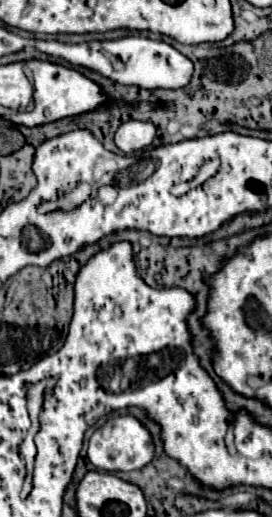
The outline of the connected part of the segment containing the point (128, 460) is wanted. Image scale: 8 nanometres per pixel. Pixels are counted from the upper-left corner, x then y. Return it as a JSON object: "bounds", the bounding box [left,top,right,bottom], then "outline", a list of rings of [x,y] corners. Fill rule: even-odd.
{"bounds":[88,416,154,472],"outline":[[[118,416],[110,418],[104,426],[100,426],[88,440],[88,460],[106,472],[122,472],[122,470],[138,470],[146,466],[154,456],[154,444],[150,432],[134,418],[134,416]]]}

